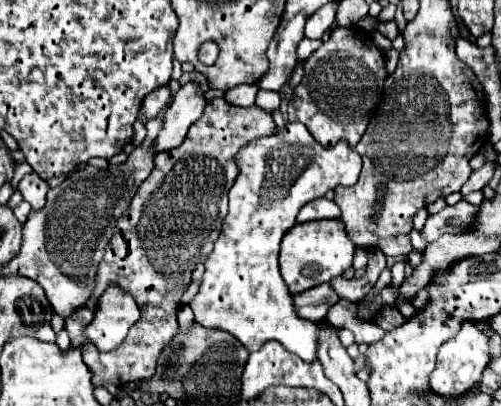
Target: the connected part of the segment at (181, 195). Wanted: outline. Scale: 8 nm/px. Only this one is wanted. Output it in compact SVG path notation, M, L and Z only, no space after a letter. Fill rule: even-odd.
M213 99L207 103L201 119L189 127L189 135L181 147L155 157L153 173L137 189L129 209L117 223L117 235L113 235L109 247L105 247L89 303L65 319L71 345L81 347L95 387L125 387L133 381L147 381L153 375L161 349L171 343L177 331L177 311L191 283L191 273L197 263L209 257L221 233L227 215L227 193L237 179L237 149L257 137L273 135L273 129L273 117L261 107L237 107L225 99ZM109 281L133 295L141 309L141 319L115 351L99 353L81 335L81 329L93 317L97 297Z

